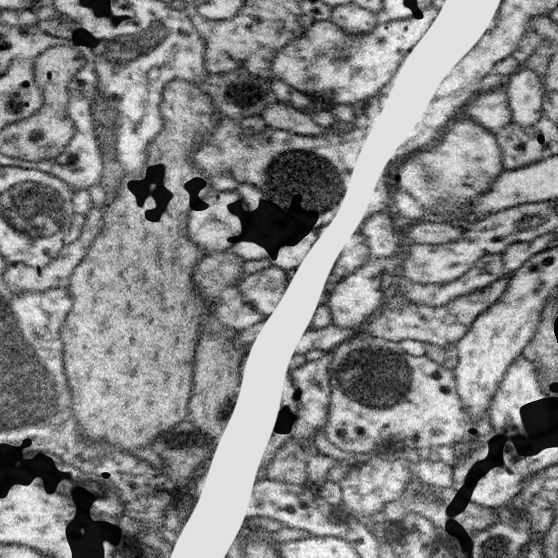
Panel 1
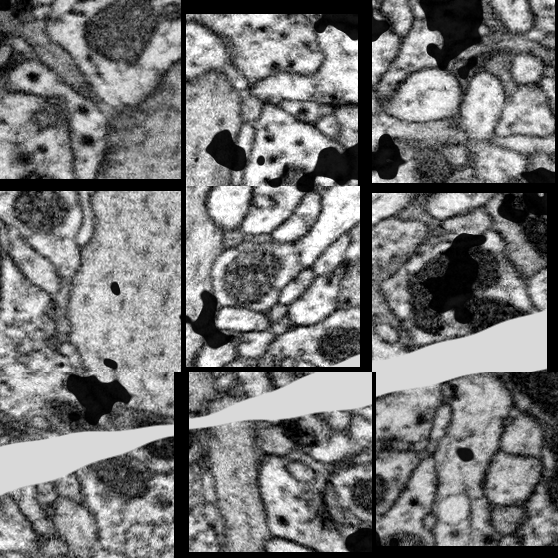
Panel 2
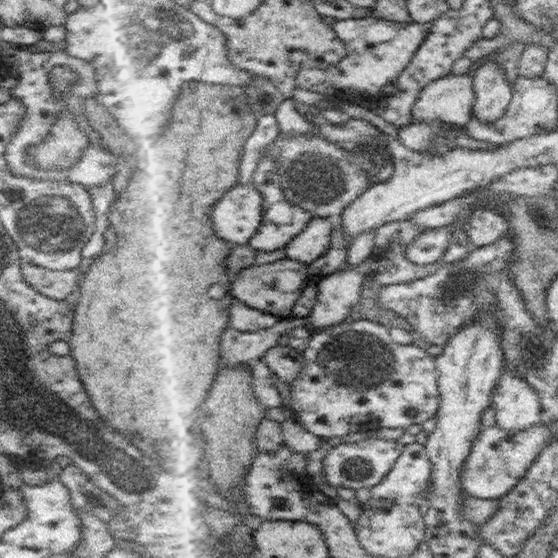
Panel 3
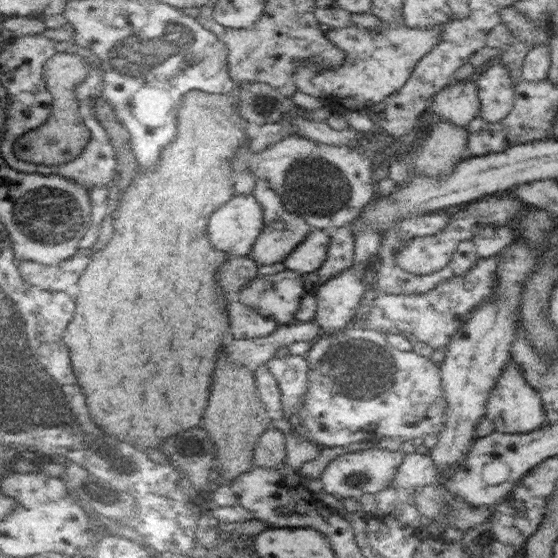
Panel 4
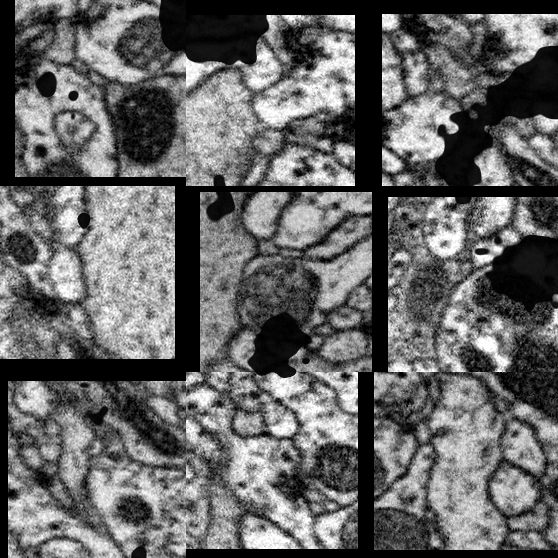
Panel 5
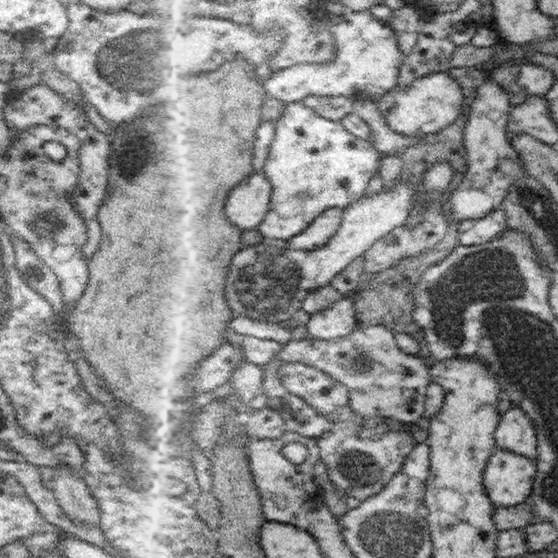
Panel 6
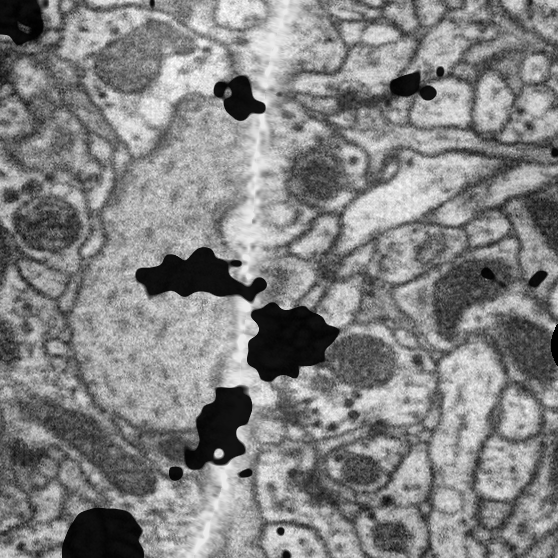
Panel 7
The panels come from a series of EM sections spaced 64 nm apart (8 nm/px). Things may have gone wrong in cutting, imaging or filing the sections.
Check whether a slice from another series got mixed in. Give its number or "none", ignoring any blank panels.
none

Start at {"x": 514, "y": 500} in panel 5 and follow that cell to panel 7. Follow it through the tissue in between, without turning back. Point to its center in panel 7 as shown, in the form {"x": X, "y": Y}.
{"x": 505, "y": 467}

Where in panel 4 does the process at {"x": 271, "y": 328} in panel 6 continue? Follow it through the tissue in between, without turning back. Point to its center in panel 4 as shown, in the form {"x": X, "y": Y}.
{"x": 245, "y": 323}

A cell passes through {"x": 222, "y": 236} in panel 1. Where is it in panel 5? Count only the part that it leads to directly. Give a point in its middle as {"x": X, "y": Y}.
{"x": 262, "y": 211}

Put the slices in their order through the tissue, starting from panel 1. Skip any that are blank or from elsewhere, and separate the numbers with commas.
1, 4, 3, 7, 2, 6, 5

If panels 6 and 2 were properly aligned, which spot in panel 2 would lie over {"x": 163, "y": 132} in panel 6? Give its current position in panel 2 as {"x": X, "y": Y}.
{"x": 150, "y": 99}

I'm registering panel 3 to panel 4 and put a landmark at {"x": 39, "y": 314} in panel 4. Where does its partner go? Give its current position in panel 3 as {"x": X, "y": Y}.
{"x": 41, "y": 323}

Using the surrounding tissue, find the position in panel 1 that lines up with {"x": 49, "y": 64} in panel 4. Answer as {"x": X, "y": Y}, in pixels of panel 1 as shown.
{"x": 38, "y": 59}

